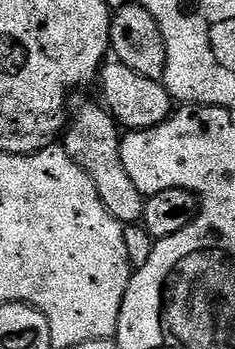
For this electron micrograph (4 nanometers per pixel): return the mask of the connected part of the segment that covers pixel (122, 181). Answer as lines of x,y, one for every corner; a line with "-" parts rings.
101,104
82,105
78,110
73,110
72,120
64,130
64,152
92,179
92,187
96,187
96,195
100,195
100,203
122,226
137,225
144,215
146,198
140,191
136,191
136,183
128,179
128,171
124,171
120,159
120,126
115,123
114,118
106,112

